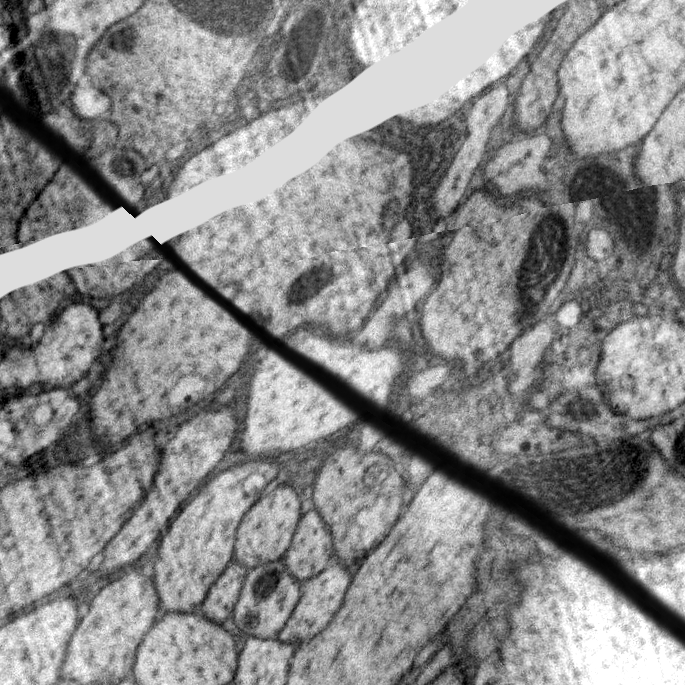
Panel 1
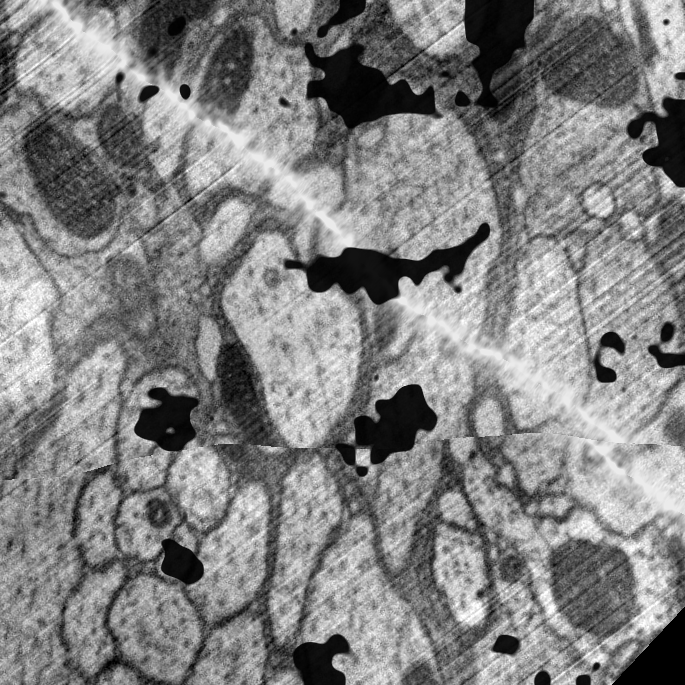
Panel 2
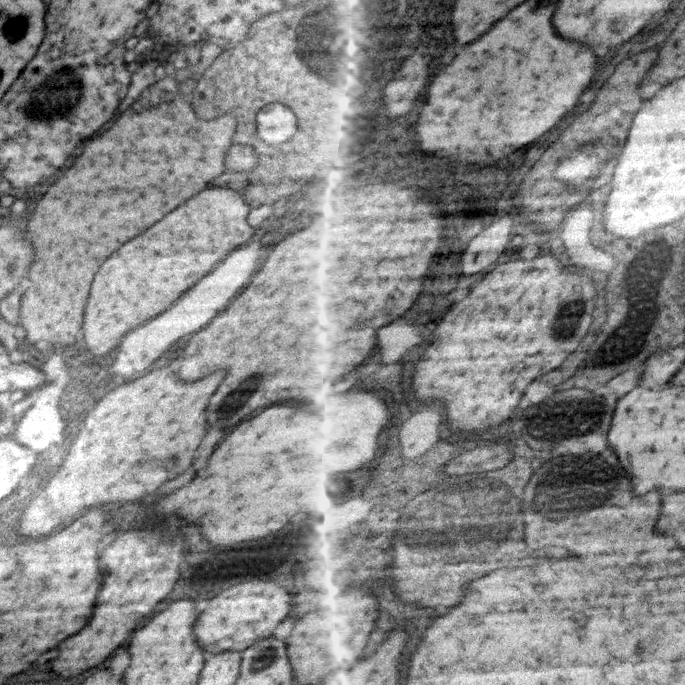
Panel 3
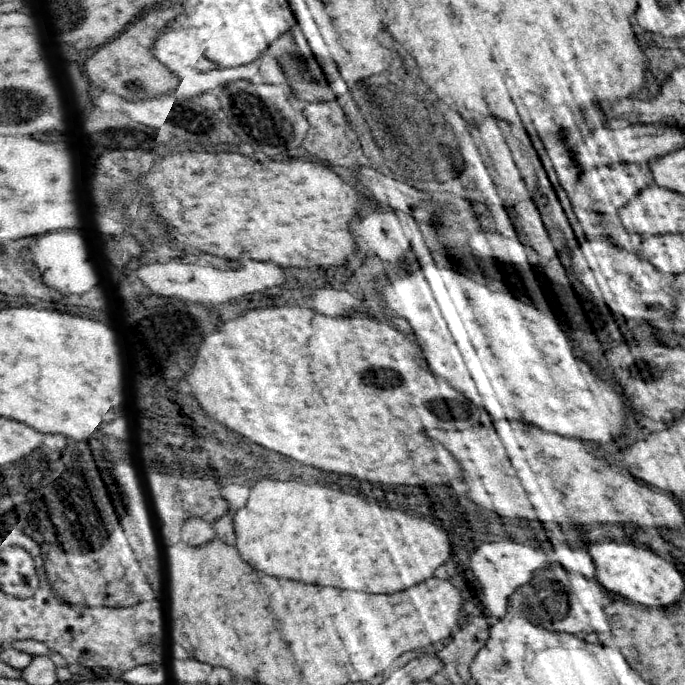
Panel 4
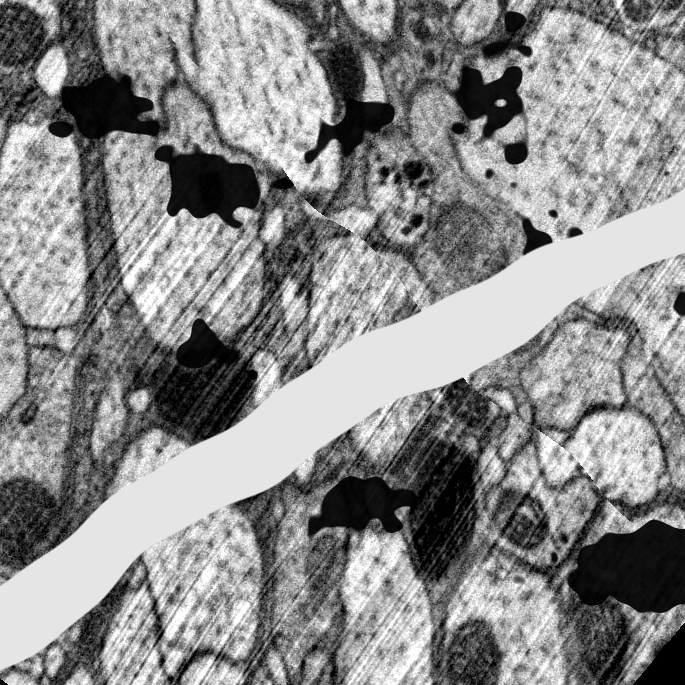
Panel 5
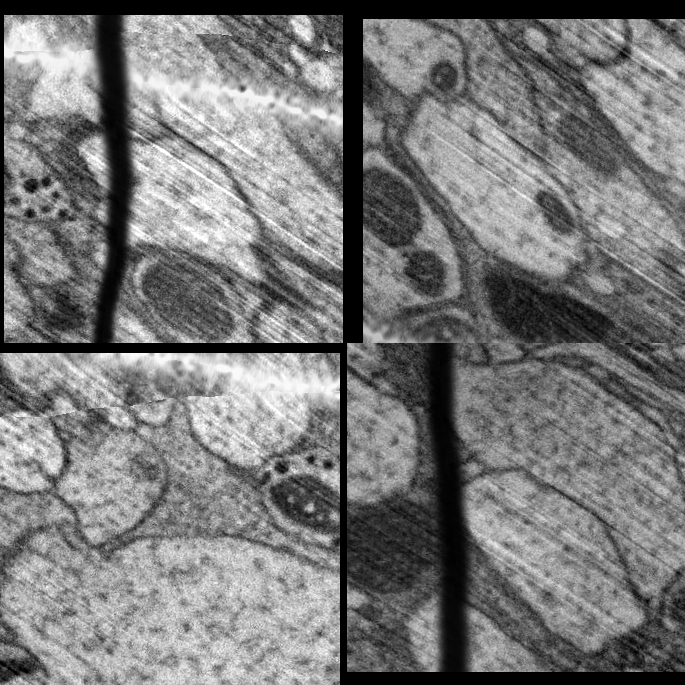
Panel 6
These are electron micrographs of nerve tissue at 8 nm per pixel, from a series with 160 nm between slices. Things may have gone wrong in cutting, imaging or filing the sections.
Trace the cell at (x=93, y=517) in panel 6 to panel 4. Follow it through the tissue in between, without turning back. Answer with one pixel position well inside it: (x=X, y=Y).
(x=334, y=47)

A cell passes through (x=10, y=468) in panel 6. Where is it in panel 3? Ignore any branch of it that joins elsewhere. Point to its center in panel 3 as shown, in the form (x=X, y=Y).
(x=662, y=437)

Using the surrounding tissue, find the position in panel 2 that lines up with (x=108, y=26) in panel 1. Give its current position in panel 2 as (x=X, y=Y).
(x=653, y=172)

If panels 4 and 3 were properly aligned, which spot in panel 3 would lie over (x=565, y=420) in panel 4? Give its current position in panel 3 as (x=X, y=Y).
(x=132, y=516)

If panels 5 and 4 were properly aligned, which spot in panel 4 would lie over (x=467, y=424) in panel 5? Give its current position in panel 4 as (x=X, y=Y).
(x=249, y=124)

